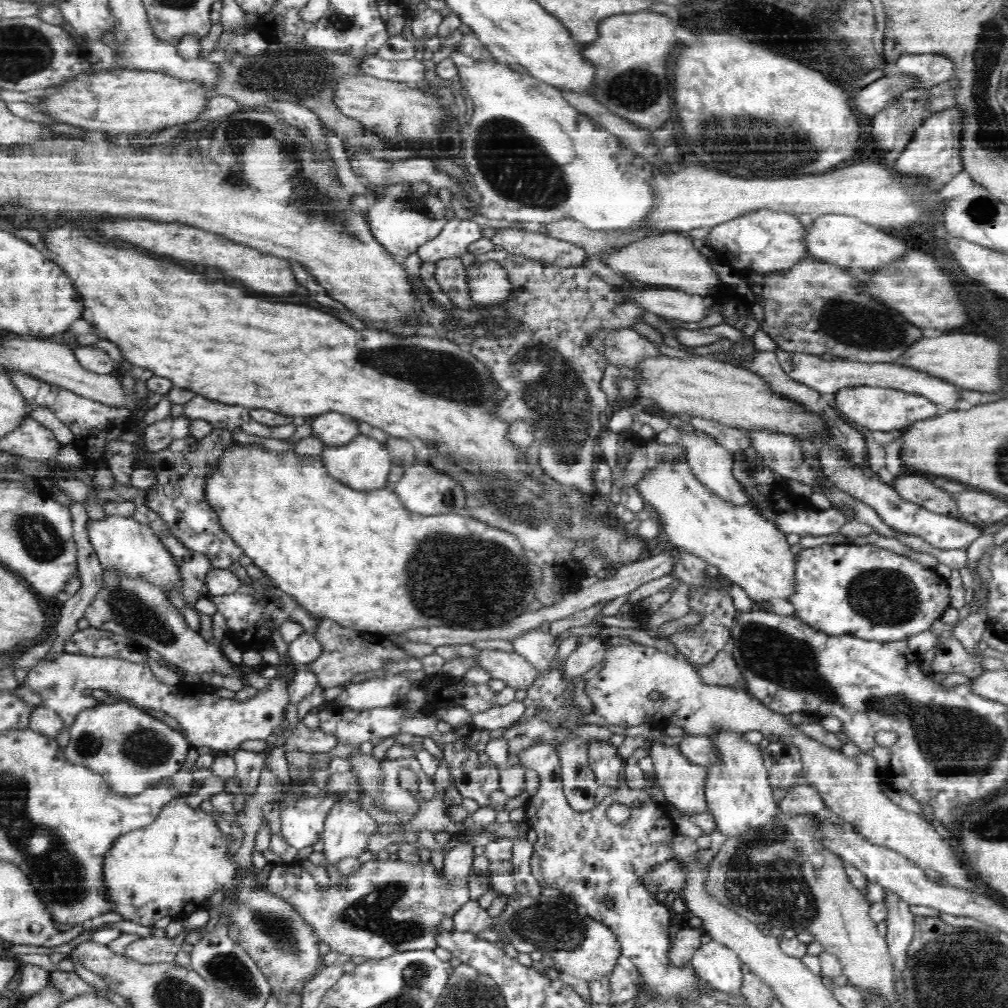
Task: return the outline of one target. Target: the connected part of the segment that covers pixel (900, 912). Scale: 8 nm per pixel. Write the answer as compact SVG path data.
M883 887L882 901L886 903L887 940L893 962L902 972L906 961L906 948L912 942L915 933L915 914L912 914L910 903L902 900L892 889Z

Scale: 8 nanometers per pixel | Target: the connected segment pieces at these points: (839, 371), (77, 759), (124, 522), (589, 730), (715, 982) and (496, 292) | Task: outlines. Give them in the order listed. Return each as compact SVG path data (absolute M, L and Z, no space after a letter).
M776 349L778 364L782 372L795 382L801 382L809 386L825 397L830 397L836 390L844 386L858 386L858 384L867 384L868 386L890 387L898 390L909 391L914 394L921 394L929 398L933 403L944 405L944 409L954 409L955 403L960 398L959 388L951 385L949 382L928 377L926 374L918 373L906 367L896 366L896 363L878 364L878 362L860 362L855 360L840 359L826 361L820 359L818 355L806 353L796 353Z
M124 701L114 704L82 702L82 710L69 726L69 733L66 759L100 773L112 790L127 796L157 787L164 778L172 777L183 768L192 749L182 732Z
M104 514L100 518L90 518L86 529L87 540L99 556L99 561L105 566L121 566L128 570L129 574L142 574L166 591L179 584L178 569L166 551L160 539L152 532L150 527L136 522L132 517L124 517L118 514Z
M536 714L532 718L526 718L522 722L518 720L515 724L508 726L502 738L508 744L510 755L516 755L519 758L524 750L532 749L532 746L536 744L553 746L553 752L556 752L563 771L563 791L574 810L591 812L598 802L602 802L604 797L612 792L611 787L597 783L594 772L589 768L592 742L607 742L611 738L611 732L605 727L584 722L572 723L564 719L554 721L548 715Z
M709 941L694 953L690 968L695 976L709 987L728 996L742 996L745 974L741 961L728 947Z
M488 261L478 268L471 266L469 278L469 289L476 302L498 302L510 290L508 276L496 261Z

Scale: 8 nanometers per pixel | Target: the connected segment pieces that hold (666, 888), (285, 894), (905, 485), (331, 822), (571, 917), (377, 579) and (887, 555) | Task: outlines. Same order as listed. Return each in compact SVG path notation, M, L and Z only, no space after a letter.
M672 860L654 864L643 872L638 882L644 885L652 896L661 892L679 893L683 884L682 868L678 868L678 863Z
M394 857L385 861L375 860L359 863L350 874L342 874L340 884L338 884L336 888L334 887L334 884L331 883L325 888L324 886L319 886L318 882L314 880L314 876L310 873L310 866L306 866L306 862L301 862L301 860L290 862L282 861L273 865L273 869L270 870L268 878L263 883L263 888L268 895L278 897L278 900L284 901L287 905L290 905L290 908L294 909L294 913L298 913L298 918L302 921L302 924L310 929L310 933L314 933L316 943L320 942L320 944L328 946L330 952L338 952L338 954L346 954L346 956L360 956L360 958L366 960L381 960L382 958L389 958L390 955L401 953L402 951L432 950L436 947L437 944L434 940L434 930L436 930L436 926L440 925L443 916L447 915L452 917L455 910L458 910L458 906L462 906L462 903L470 900L467 882L468 880L464 879L456 881L453 885L446 885L446 879L444 879L442 874L440 876L437 875L432 864L422 865L422 862L420 862L419 865L410 865Z
M902 472L898 477L900 479L893 488L902 495L902 498L915 502L932 512L961 518L956 503L950 497L951 494L935 486L929 477L910 472Z
M346 792L341 799L334 801L324 822L323 852L330 863L344 856L358 855L367 846L367 840L374 835L376 821L360 806L359 797Z
M508 894L506 906L498 916L499 934L505 942L512 943L519 953L530 955L540 950L544 956L551 956L559 973L586 980L598 980L604 974L611 974L622 953L619 942L609 925L594 920L588 913L580 912L579 904L564 896Z
M231 441L222 448L218 458L214 458L214 462L210 462L207 467L207 472L203 476L202 492L206 501L218 515L218 525L222 532L230 536L243 554L252 560L252 564L270 578L272 584L282 592L292 595L312 614L334 619L342 626L386 635L396 630L412 628L412 626L444 626L453 629L484 628L508 622L510 618L522 614L526 606L535 599L532 590L534 590L534 584L538 582L538 568L522 556L522 549L510 533L494 529L466 515L456 513L432 515L412 512L402 504L398 495L388 486L372 490L353 489L341 484L328 474L320 454L298 454L296 450L271 452L262 444L240 444Z
M855 543L822 544L802 548L794 554L791 590L786 600L794 608L794 617L820 633L833 636L858 635L880 642L906 641L910 636L932 628L945 610L951 607L948 579L919 560L897 554L876 545Z

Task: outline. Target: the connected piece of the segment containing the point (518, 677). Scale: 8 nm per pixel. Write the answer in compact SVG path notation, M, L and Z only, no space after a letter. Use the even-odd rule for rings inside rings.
M475 649L472 659L476 666L487 670L492 679L502 679L516 690L528 690L538 678L539 669L514 651Z

